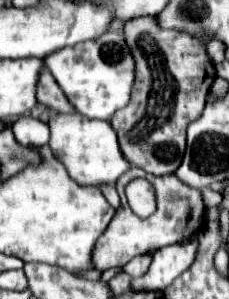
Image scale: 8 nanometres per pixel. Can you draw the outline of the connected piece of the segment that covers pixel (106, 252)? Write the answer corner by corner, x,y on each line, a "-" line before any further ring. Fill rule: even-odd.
130,168
128,172
124,172
124,176
120,176
120,180
116,182
116,190
120,194
122,206
116,210
112,222
108,224
108,228
104,230
104,234
96,240
96,250
92,254
92,266
100,272
108,270
108,268
122,268
124,264
128,264
134,256
140,254
148,254
152,250
158,250
162,246
168,244
176,244
176,242
184,242
188,238
192,238
196,234
196,230
202,226
202,216
192,208
196,206
204,206
202,204
202,196
198,190
188,188
186,184
182,184
174,174
168,176
152,176
140,168
-
134,178
146,178
154,188
156,188
156,198
158,198
158,210
150,216
150,218
138,218
126,200
124,194
124,186
134,180

